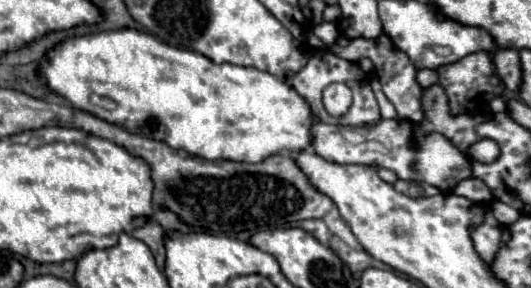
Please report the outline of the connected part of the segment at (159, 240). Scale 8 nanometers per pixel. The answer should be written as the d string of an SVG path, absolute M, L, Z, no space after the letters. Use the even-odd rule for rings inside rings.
M148 221L144 227L136 229L132 233L132 237L144 241L150 247L150 251L154 253L156 265L162 269L164 267L164 259L166 259L166 251L164 251L164 229L158 223Z

